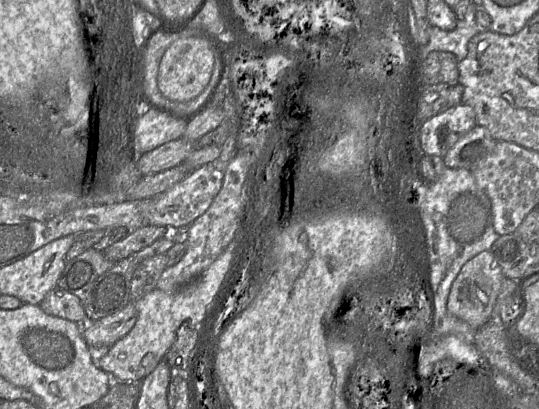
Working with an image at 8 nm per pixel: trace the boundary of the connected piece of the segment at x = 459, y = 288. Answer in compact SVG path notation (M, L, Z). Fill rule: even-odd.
M486 250L478 253L462 266L453 281L447 300L448 311L473 329L480 328L492 314L504 279L492 252Z

